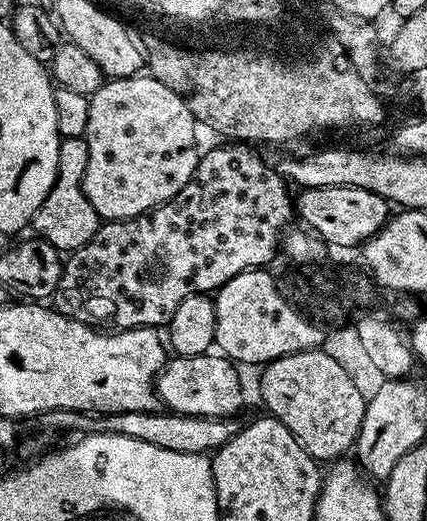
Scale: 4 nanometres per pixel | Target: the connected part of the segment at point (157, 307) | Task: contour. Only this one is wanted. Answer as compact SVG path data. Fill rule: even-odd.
M238 141L228 144L228 147L215 147L204 155L202 152L183 188L164 199L150 213L135 219L104 222L84 247L70 252L55 286L54 310L92 325L159 329L170 321L177 305L191 295L191 287L211 293L223 284L223 275L233 278L240 271L267 265L275 250L278 247L280 250L281 236L288 230L291 215L293 219L293 197L289 195L282 174L273 171L254 151L254 146Z

